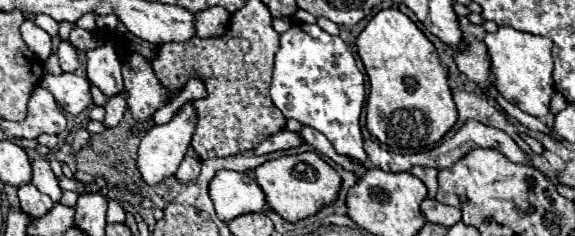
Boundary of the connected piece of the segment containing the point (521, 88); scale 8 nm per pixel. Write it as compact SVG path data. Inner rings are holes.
M498 26L496 32L486 34L484 38L490 58L490 72L492 72L492 86L514 106L522 112L532 116L546 116L550 98L554 94L552 82L552 40L544 36L536 36L530 32L514 30L512 26Z

